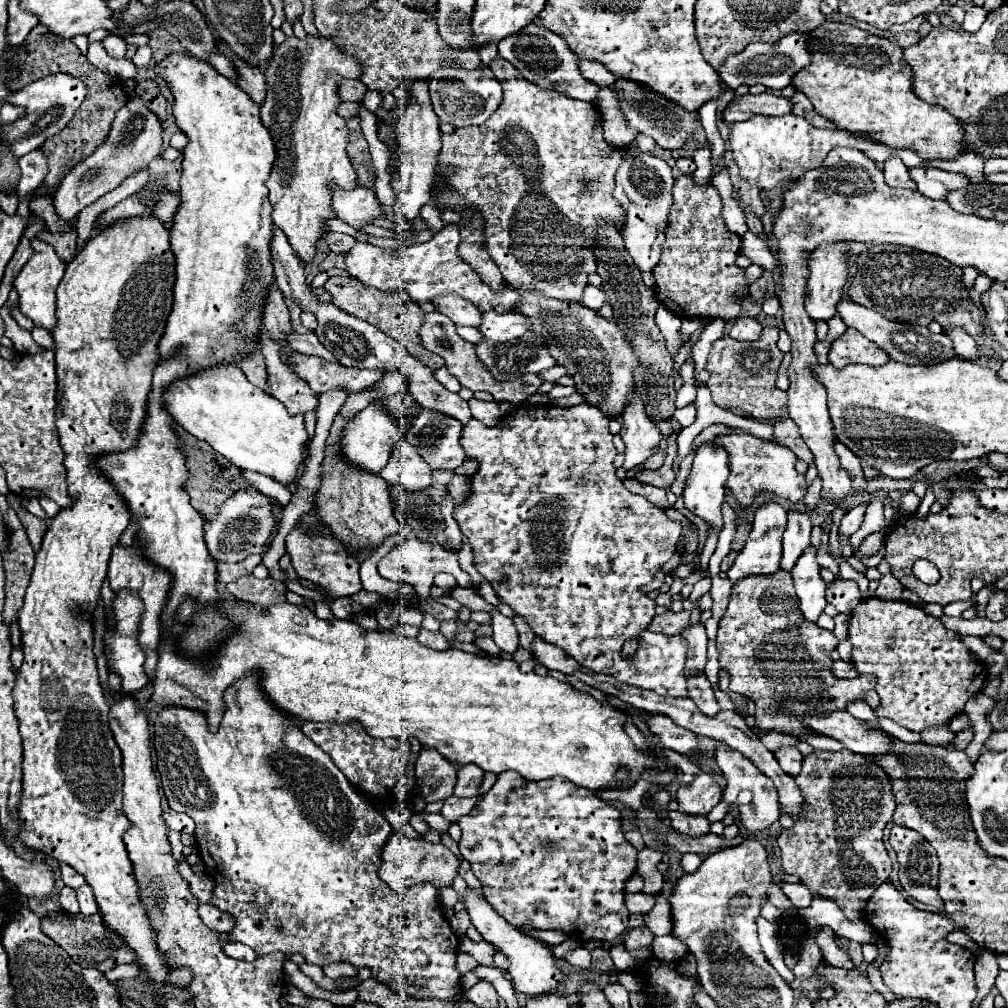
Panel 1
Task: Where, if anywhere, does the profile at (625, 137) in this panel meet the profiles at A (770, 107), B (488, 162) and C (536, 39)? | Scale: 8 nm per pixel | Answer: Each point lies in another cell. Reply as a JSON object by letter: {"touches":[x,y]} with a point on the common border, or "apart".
{"A":"apart","B":{"touches":[603,136]},"C":{"touches":[597,96]}}

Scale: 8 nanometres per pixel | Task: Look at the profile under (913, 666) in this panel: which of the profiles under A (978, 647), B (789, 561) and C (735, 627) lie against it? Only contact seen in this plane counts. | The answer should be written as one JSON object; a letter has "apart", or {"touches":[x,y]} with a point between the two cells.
{"A":{"touches":[964,644]},"B":"apart","C":{"touches":[870,675]}}

